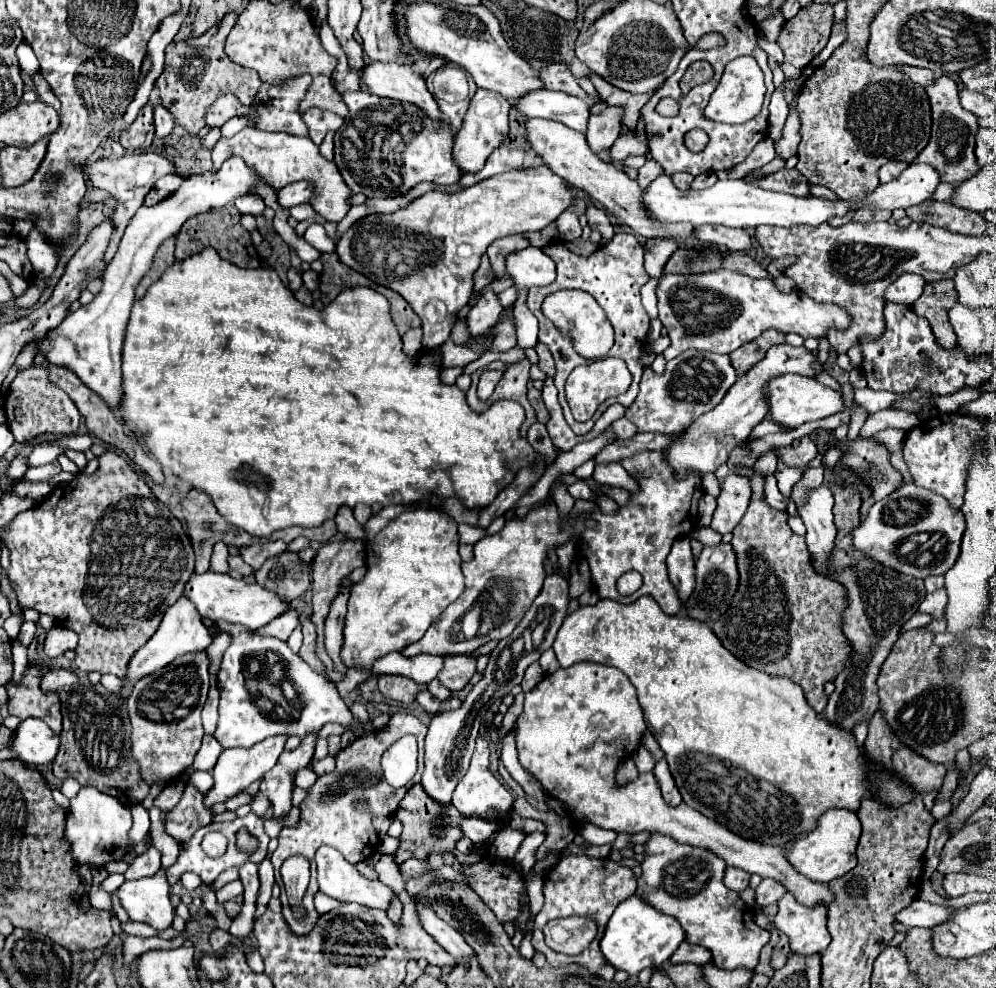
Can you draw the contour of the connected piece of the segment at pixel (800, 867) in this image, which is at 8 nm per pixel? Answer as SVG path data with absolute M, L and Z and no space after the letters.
M838 808L828 810L818 820L816 830L798 838L792 844L792 848L786 852L786 858L794 866L794 870L804 874L806 878L810 878L814 882L830 882L834 878L844 876L846 872L850 872L856 866L856 842L858 842L860 830L862 830L862 826L854 812L838 810Z

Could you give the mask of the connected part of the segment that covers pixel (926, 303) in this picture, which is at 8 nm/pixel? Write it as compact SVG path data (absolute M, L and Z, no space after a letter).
M942 280L926 284L922 296L914 304L914 312L928 320L936 342L946 350L954 348L954 334L948 324L948 310L956 304L956 300L958 292L954 288L954 282Z

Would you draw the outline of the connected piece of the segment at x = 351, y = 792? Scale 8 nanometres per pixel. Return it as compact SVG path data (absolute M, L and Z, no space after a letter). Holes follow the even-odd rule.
M398 712L390 718L390 722L382 728L382 730L376 730L374 734L370 732L368 736L364 738L356 738L350 746L342 748L338 754L336 754L336 768L330 772L330 774L324 774L324 776L318 776L318 780L314 782L314 786L308 788L308 796L302 800L302 804L298 806L300 808L300 820L296 826L286 826L282 828L282 832L278 834L278 848L274 850L272 854L272 864L274 864L274 870L276 870L276 884L282 888L282 878L280 878L280 866L282 862L288 858L288 856L294 856L294 854L302 854L306 856L311 862L311 876L310 886L304 894L304 904L308 908L308 914L306 914L306 922L298 922L298 918L294 918L292 914L292 908L288 904L288 898L286 898L286 892L282 890L280 894L280 900L282 900L282 914L284 914L284 920L288 924L290 930L294 930L296 936L304 936L304 934L310 934L316 926L316 920L318 920L318 912L316 912L316 906L314 906L314 896L318 892L317 871L314 861L314 854L320 846L330 846L330 848L336 848L344 858L346 862L350 864L358 864L358 862L364 862L368 860L376 850L378 850L378 836L374 836L374 826L372 826L372 818L374 816L390 816L394 814L394 810L398 808L398 802L400 798L406 794L406 788L390 788L388 782L384 780L384 774L380 770L380 758L382 754L386 752L388 746L392 746L396 740L400 740L402 736L406 734L412 734L416 736L418 745L418 770L412 778L412 782L420 782L420 776L422 776L422 766L424 766L424 738L426 738L426 724L422 720L418 720L416 716L412 714L406 714L406 712ZM356 802L366 802L368 808L370 808L370 814L364 814L364 812L358 812L356 810Z

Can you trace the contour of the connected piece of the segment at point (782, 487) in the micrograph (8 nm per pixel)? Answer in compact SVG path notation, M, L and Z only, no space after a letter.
M782 468L782 470L778 470L776 474L776 482L778 482L778 490L782 492L782 496L786 498L786 510L790 512L790 514L796 514L796 504L794 504L794 500L792 500L792 488L794 488L794 484L798 482L798 470L788 470L788 468Z

